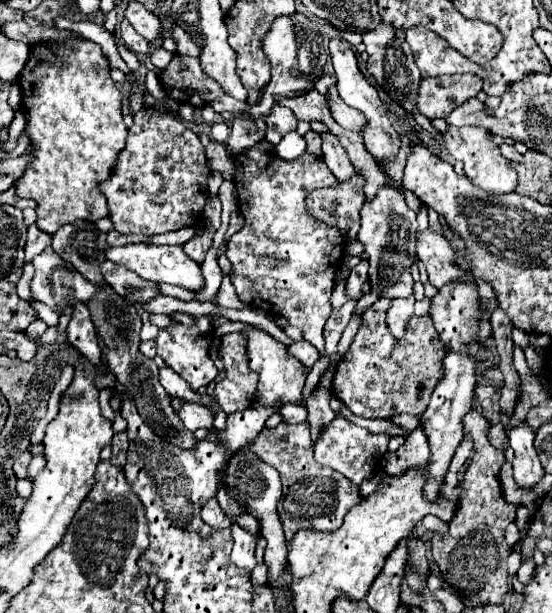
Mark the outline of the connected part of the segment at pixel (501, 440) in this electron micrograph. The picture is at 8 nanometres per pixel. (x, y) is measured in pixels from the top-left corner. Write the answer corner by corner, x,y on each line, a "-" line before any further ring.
493,424
489,428
489,442
495,446
495,448
501,448
505,450
509,444
507,444
507,438
505,438
505,432
503,428
499,428
499,424

